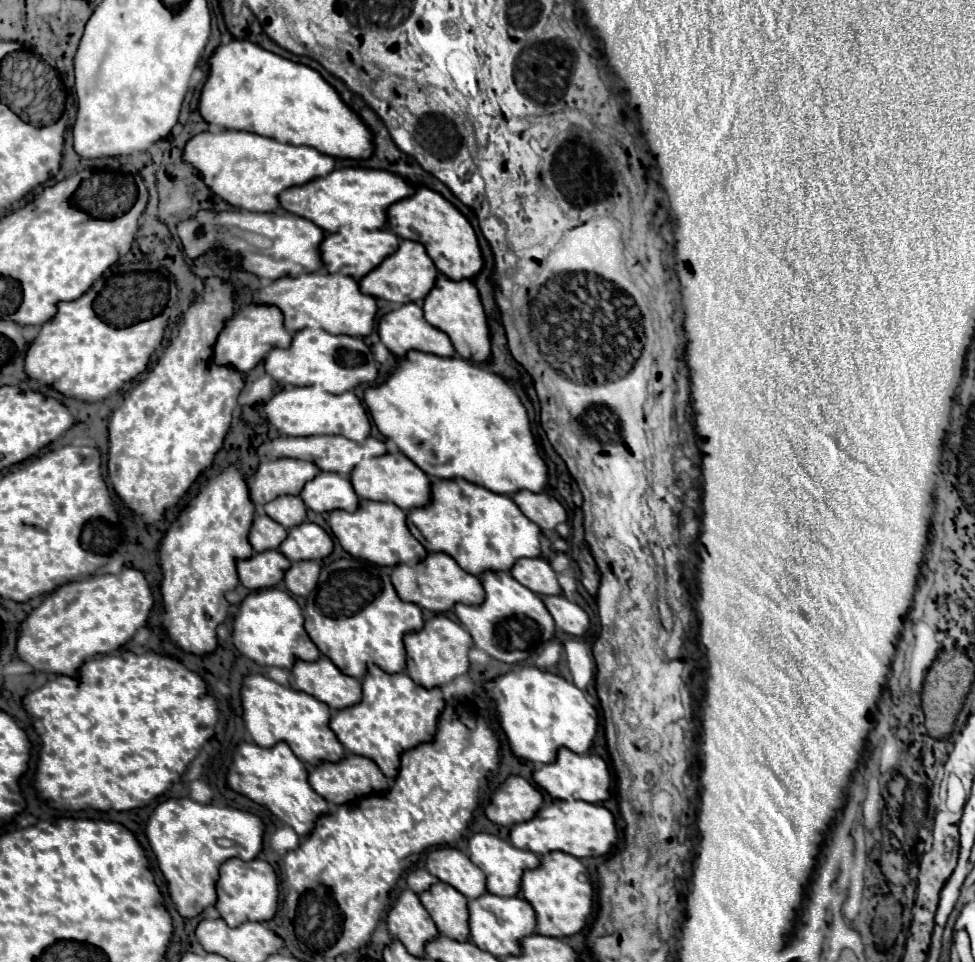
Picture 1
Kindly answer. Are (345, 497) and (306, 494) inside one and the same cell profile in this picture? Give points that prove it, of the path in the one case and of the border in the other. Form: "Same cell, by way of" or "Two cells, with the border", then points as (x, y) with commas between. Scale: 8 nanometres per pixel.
Same cell, by way of (321, 490)

